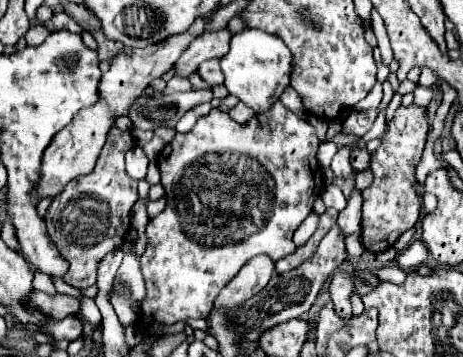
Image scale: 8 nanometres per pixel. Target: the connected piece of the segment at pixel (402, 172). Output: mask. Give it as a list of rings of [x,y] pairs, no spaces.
[[[400,107],[390,121],[384,145],[372,155],[374,183],[362,191],[362,243],[372,253],[390,249],[396,239],[416,225],[420,217],[420,193],[414,179],[414,169],[422,157],[428,137],[428,111],[424,107]]]

